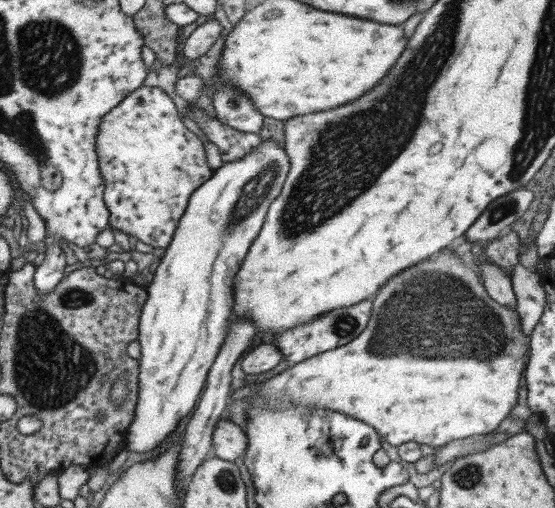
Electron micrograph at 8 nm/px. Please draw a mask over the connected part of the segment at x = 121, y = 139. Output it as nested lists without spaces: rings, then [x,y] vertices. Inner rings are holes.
[[[143,86],[130,93],[101,122],[96,146],[106,181],[105,203],[111,212],[110,225],[153,248],[167,249],[193,192],[214,176],[215,170],[206,158],[205,142],[184,126],[174,100],[158,87]]]

